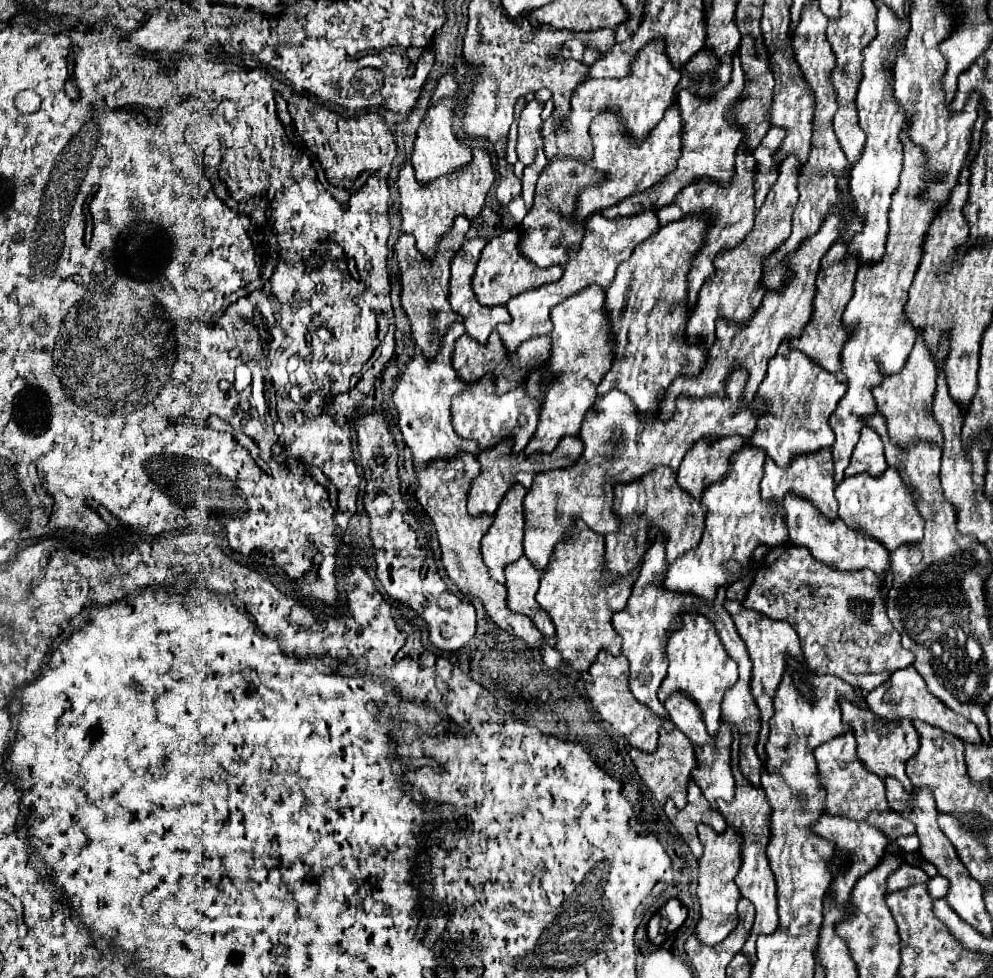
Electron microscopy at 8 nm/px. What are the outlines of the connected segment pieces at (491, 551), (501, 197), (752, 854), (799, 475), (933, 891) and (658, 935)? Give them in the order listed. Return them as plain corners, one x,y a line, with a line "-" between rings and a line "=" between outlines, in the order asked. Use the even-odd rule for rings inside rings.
512,485
510,491
506,493
506,497
502,499
498,513
494,515
494,523
488,529
488,533
482,537
482,555
484,555
484,563
490,571
490,577
494,577
494,581
504,583
504,569
506,565
510,565
512,561
520,559
524,555
524,547
522,547
522,539
524,539
524,529
526,529
526,519
524,519
524,501
526,489
522,485
=
500,165
500,171
498,171
498,189
496,189
496,195
498,195
498,201
502,205
508,205
514,197
520,195
520,179
514,175
512,171
512,165
=
734,727
734,741
732,741
732,771
734,771
734,779
736,779
736,797
732,803
719,804
719,811
724,813
728,825
734,825
736,829
740,829
740,835
744,837
744,847
742,847
742,867
740,873
736,875
736,885
740,889
740,895
746,897
748,901
754,903
756,907
756,921
754,927
750,931
750,937
742,949
742,953
746,953
752,961
756,957
756,937
760,933
772,933
778,927
778,913
776,913
776,879
772,875
768,857
766,857
766,847
770,841
770,813
772,807
766,799
766,793
758,787
754,787
740,771
738,765
738,741
740,741
740,731
738,727
=
820,449
816,453
802,453
792,457
788,467
778,467
770,457
766,457
766,473
762,479
762,497
764,501
778,501
782,503
782,497
786,493
796,493
806,499
810,499
830,521
838,519
838,501
834,497
834,461
832,461
832,449
=
936,875
934,879
928,881
928,889
930,889
930,895
934,895
936,899
946,897
946,895
948,895
948,893
946,893
946,891
948,891
948,879
=
670,899
650,919
650,923
648,923
648,939
652,943
656,943
656,945
664,943
684,923
686,915
688,915
688,909
678,899

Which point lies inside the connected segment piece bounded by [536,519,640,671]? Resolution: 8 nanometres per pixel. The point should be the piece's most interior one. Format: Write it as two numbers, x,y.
574,591

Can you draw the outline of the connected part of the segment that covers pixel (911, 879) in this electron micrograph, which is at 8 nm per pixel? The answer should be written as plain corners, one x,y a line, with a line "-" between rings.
898,867
888,877
888,893
906,889
906,887
916,885
916,883
926,883
928,880
929,877
922,871
922,867

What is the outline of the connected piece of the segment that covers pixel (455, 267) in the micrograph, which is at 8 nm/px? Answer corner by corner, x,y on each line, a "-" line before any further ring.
470,239
464,243
462,251
454,257
452,261
452,277
450,277
450,305
454,309
454,313
458,313
464,319
464,327
466,333
470,333
470,337
474,337
480,343
486,343
488,335
496,329
498,323
508,323
510,321
510,313
506,307
484,307
478,303
474,291
472,291
472,275
476,269
476,263
480,259
482,249
486,247
486,239

